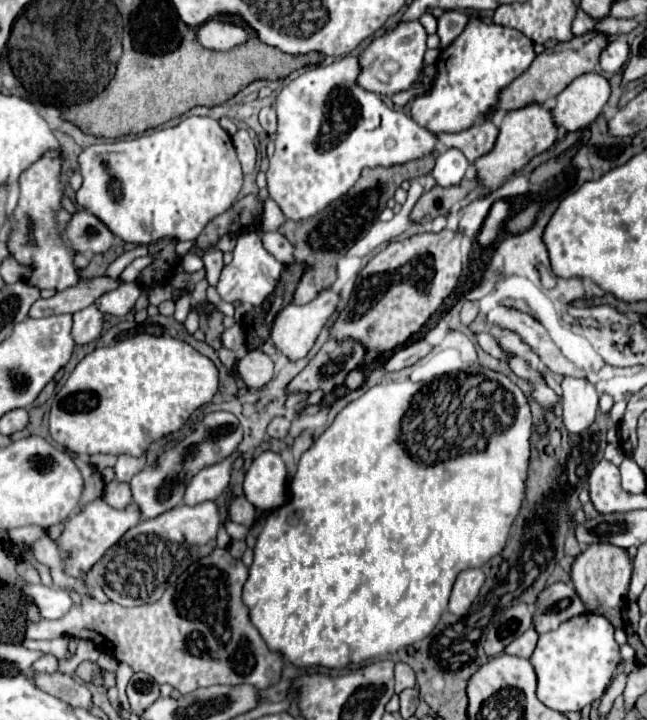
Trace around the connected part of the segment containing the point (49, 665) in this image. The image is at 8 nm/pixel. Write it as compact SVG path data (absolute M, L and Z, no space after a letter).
M45 654L41 656L37 662L33 662L33 670L39 670L39 672L55 672L57 670L57 658L53 654Z

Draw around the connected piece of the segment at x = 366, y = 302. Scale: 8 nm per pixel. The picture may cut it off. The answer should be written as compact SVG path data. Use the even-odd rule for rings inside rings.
M441 230L439 234L427 232L411 236L407 240L391 242L359 272L351 300L333 324L331 334L337 340L361 342L367 348L367 360L373 360L377 354L391 352L393 348L405 344L407 338L415 334L429 320L429 316L443 304L443 300L455 290L461 276L461 240L463 232Z

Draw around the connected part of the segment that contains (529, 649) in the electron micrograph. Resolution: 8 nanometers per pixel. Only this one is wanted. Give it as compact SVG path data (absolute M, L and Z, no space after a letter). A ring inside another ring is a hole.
M529 628L527 632L523 632L523 636L519 636L517 640L513 640L505 650L503 654L513 654L513 656L521 656L521 658L531 658L533 650L535 650L535 644L537 644L537 632L535 628Z

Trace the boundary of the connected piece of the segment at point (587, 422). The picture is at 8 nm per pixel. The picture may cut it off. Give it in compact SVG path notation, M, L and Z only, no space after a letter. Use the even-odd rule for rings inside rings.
M565 376L561 380L561 408L565 428L569 432L583 432L593 424L599 410L595 386L585 378Z

